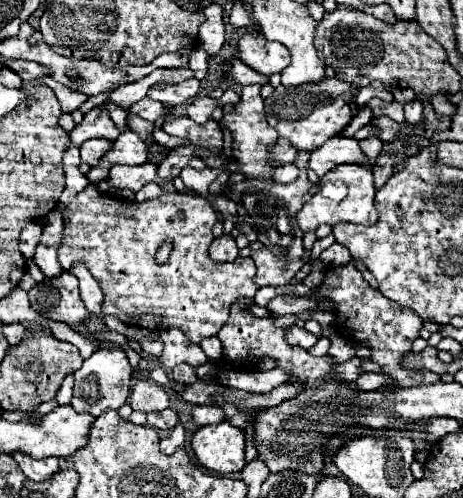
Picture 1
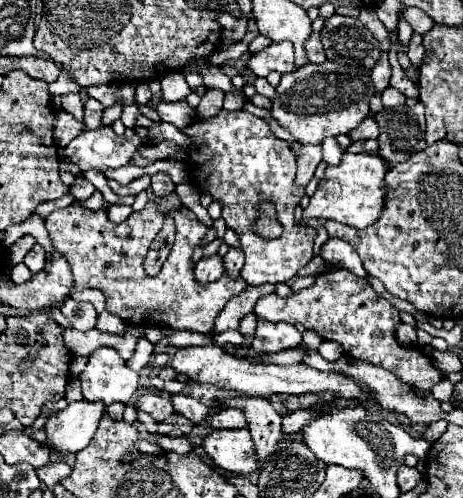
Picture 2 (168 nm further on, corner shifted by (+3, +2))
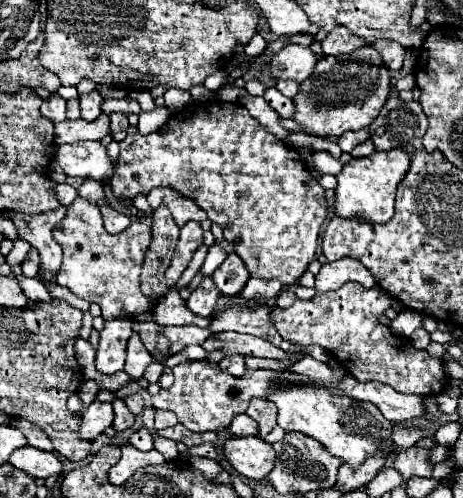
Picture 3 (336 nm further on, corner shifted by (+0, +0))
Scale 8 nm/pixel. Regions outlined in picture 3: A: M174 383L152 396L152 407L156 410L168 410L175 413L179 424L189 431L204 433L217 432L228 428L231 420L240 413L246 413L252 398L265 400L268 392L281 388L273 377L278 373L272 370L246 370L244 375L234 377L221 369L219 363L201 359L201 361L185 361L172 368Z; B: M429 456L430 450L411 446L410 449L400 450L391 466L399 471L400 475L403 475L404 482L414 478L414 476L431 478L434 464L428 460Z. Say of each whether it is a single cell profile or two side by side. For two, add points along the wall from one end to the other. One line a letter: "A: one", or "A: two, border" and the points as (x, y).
A: one
B: one

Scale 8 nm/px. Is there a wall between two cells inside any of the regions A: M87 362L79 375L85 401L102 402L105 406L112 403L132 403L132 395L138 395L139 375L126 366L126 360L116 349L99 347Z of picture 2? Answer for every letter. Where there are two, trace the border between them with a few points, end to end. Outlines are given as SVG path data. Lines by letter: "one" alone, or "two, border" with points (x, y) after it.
A: one

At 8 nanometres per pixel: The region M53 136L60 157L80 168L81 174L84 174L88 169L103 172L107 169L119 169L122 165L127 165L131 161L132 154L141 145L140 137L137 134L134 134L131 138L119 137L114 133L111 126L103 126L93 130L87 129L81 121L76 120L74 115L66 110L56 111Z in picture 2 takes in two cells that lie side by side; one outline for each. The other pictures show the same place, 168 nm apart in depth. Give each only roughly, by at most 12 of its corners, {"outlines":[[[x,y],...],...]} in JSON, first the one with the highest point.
{"outlines":[[[66,110],[56,111],[53,136],[58,150],[85,126]],[[111,126],[85,128],[59,155],[80,168],[105,172],[127,165],[137,134]]]}

